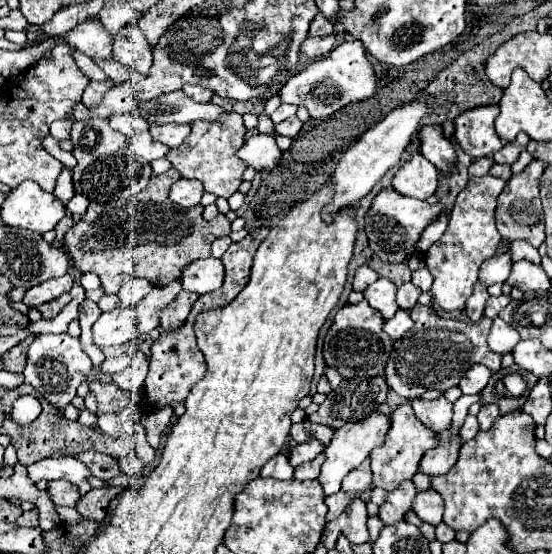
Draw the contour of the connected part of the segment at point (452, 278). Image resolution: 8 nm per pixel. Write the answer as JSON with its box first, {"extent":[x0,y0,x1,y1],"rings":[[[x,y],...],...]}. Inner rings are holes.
{"extent":[424,174,504,312],"rings":[[[490,174],[480,176],[480,178],[470,178],[468,186],[456,196],[446,232],[424,254],[426,268],[434,276],[434,284],[430,292],[436,304],[448,312],[464,308],[478,280],[480,264],[486,258],[490,258],[496,250],[496,242],[500,234],[494,224],[494,208],[496,208],[496,198],[502,192],[502,188],[504,188],[504,180],[494,178]]]}

